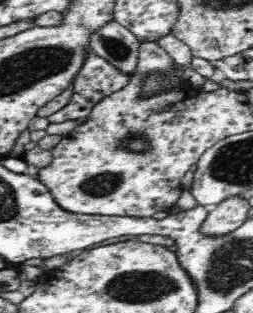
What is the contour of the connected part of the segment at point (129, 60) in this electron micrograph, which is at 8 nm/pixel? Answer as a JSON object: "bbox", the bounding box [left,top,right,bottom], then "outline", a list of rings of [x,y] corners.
{"bbox":[89,20,139,74],"outline":[[[115,20],[95,30],[89,36],[90,48],[95,54],[110,61],[123,74],[134,74],[137,70],[139,39]]]}

